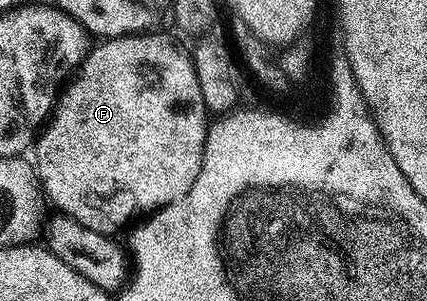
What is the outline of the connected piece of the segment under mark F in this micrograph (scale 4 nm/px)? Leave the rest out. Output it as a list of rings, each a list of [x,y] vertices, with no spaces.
[[[130,35],[128,37],[111,37],[102,40],[100,43],[94,44],[90,48],[89,53],[85,56],[85,60],[81,62],[81,70],[76,73],[74,79],[68,87],[60,94],[59,100],[51,114],[51,120],[40,130],[39,136],[35,141],[35,150],[37,149],[37,161],[35,160],[35,172],[39,178],[39,184],[43,190],[44,196],[57,204],[56,208],[65,212],[68,217],[74,217],[79,223],[83,223],[83,227],[91,227],[91,231],[99,231],[100,233],[108,233],[110,235],[116,234],[116,229],[121,229],[129,221],[129,216],[132,215],[136,209],[149,209],[148,211],[156,210],[163,205],[171,205],[173,202],[178,201],[183,195],[187,195],[187,191],[191,191],[191,187],[195,183],[195,179],[201,170],[203,163],[203,155],[205,154],[205,134],[207,132],[207,110],[203,103],[203,95],[199,91],[199,79],[195,75],[195,67],[193,66],[193,58],[188,52],[185,53],[181,49],[176,49],[173,45],[168,45],[165,41],[160,41],[159,38],[153,37],[154,35]]]

